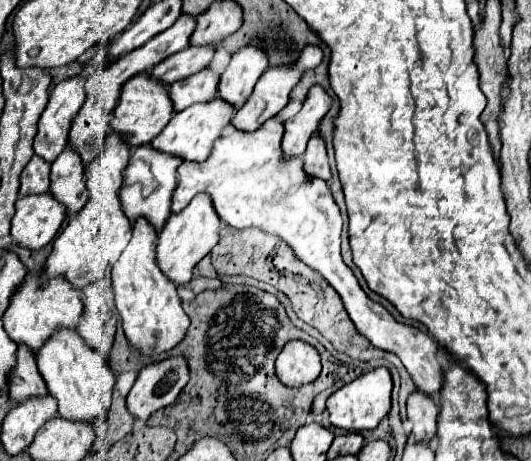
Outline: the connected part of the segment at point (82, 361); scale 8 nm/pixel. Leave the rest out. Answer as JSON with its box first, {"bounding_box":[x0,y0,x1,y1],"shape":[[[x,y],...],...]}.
{"bounding_box":[37,334,115,424],"shape":[[[55,334],[55,338],[51,338],[43,350],[39,350],[37,366],[43,380],[47,382],[49,394],[57,400],[61,418],[93,424],[107,420],[115,376],[105,360],[87,348],[79,334]]]}

